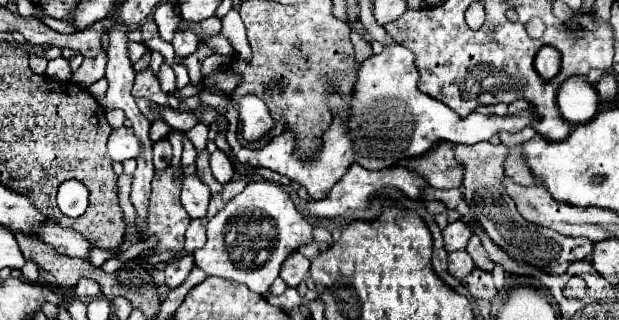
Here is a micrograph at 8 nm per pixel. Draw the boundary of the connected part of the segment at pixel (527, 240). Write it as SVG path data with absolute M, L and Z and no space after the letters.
M481 141L477 145L453 145L453 153L457 157L457 163L461 163L461 167L465 169L463 195L471 211L481 221L487 235L499 247L503 247L511 257L541 269L571 263L571 261L591 259L593 241L589 241L587 237L565 237L551 229L533 225L519 215L517 207L513 205L513 199L509 199L509 195L505 193L505 185L501 185L501 181L505 179L503 163L505 157L509 155L509 149L505 145L491 145L489 141Z

